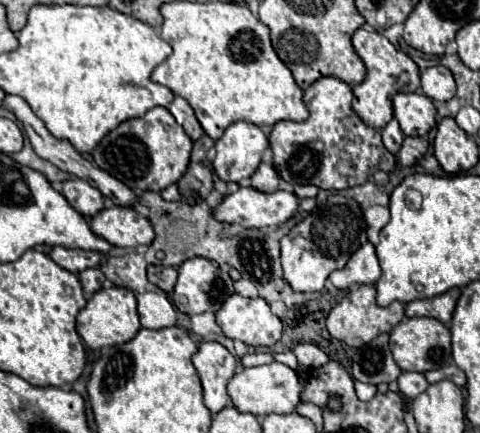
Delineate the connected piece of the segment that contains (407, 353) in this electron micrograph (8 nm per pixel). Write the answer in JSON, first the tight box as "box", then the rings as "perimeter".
{"box":[389,317,453,371],"perimeter":[[[413,317],[413,319],[403,319],[391,333],[389,333],[391,341],[391,353],[393,359],[397,361],[397,365],[403,371],[431,371],[431,369],[439,369],[445,365],[453,363],[451,357],[451,333],[449,329],[437,321],[437,319],[429,319],[429,317]]]}

